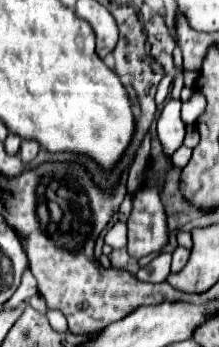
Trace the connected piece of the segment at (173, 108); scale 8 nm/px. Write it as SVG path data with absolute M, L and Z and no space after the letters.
M169 100L157 120L157 136L163 146L163 154L169 160L171 160L173 152L183 144L183 136L185 136L185 126L181 122L179 112L181 112L181 102Z

